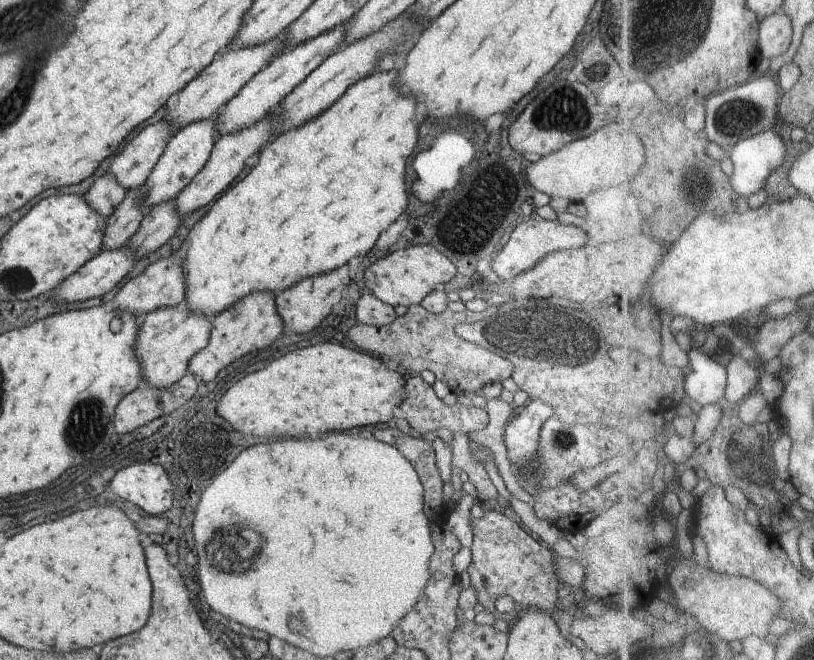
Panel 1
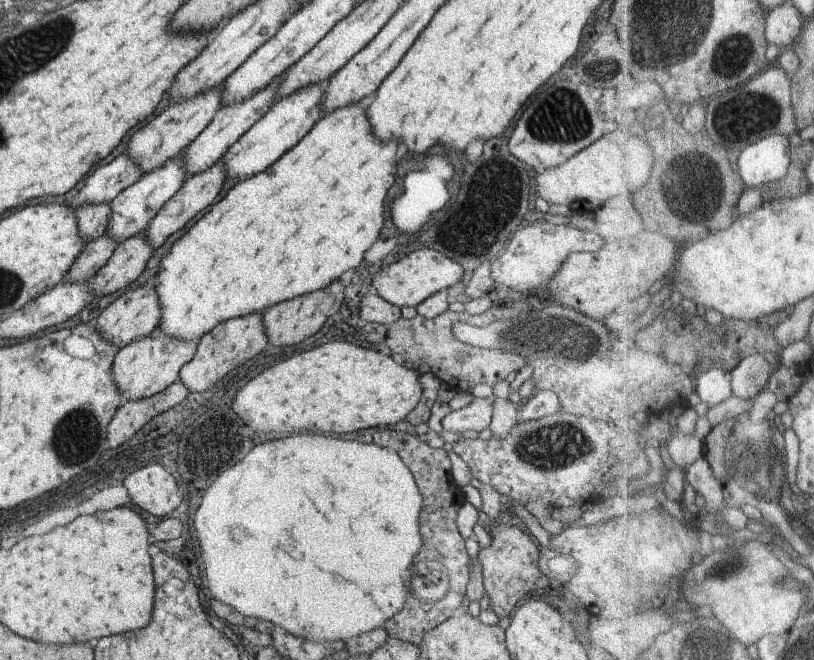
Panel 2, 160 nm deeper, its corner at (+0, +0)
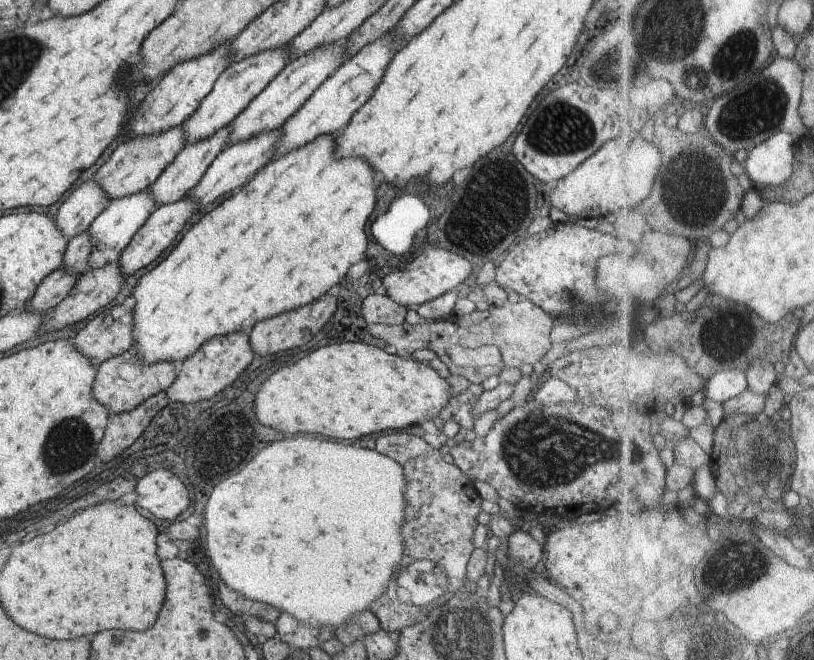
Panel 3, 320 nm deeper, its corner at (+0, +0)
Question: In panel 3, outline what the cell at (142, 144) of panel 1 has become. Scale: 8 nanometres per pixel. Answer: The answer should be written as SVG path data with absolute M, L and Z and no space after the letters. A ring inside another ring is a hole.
M90 178L81 183L59 206L52 216L55 226L66 240L86 232L91 221L106 207L110 200Z

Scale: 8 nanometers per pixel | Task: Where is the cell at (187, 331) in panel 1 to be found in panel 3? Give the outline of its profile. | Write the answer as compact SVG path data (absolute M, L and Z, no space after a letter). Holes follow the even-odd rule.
M132 346L123 354L102 362L95 371L90 390L91 398L98 405L104 406L109 416L127 412L141 404L146 398L164 392L175 378L172 363L163 361L144 365L138 361Z

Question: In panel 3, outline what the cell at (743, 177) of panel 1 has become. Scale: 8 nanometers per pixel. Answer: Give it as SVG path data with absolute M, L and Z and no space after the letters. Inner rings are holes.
M783 131L749 152L743 165L754 186L779 186L795 174L797 142L790 132Z

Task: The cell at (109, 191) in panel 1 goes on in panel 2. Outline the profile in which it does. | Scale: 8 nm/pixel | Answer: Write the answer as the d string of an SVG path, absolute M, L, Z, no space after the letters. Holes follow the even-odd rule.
M108 204L79 205L73 210L76 229L83 243L98 239L104 232L110 213Z

